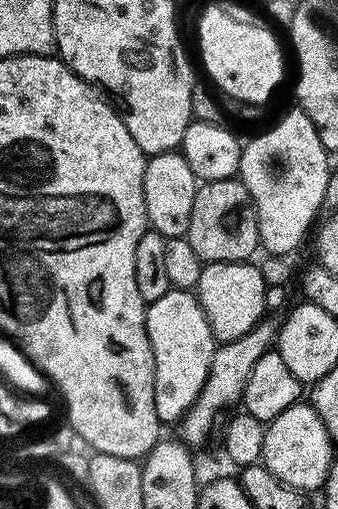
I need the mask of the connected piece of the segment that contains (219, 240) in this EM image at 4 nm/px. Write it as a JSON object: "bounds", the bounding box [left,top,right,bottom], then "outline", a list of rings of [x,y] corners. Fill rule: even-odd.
{"bounds":[185,177,261,264],"outline":[[[237,177],[202,182],[195,193],[195,206],[191,208],[191,225],[187,225],[185,238],[189,240],[191,249],[195,249],[195,253],[199,253],[202,264],[243,263],[252,260],[253,254],[259,251],[261,238],[259,237],[257,210],[247,185]]]}

